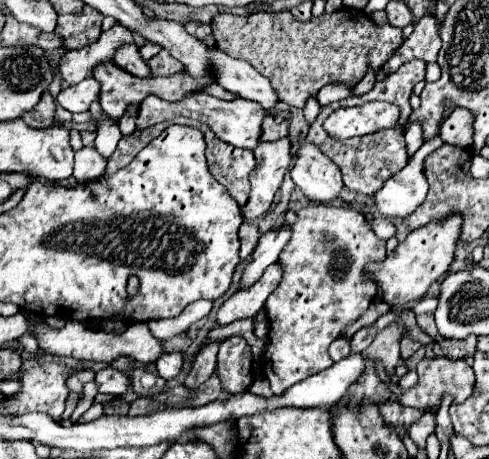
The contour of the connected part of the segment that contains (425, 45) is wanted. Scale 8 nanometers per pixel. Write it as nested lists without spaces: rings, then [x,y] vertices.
[[[424,16],[422,20],[416,22],[412,36],[402,42],[402,46],[386,60],[386,64],[382,68],[386,74],[392,74],[404,62],[410,62],[416,58],[420,58],[424,62],[436,62],[440,46],[442,46],[442,40],[436,30],[434,16]]]

